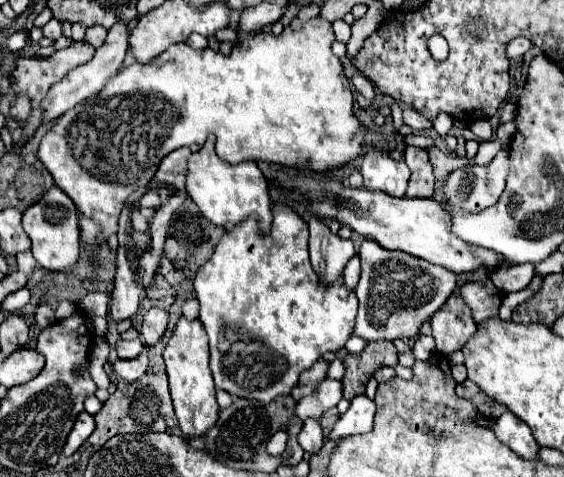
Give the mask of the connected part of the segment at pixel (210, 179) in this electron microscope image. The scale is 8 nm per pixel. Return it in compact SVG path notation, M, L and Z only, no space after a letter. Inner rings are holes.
M209 135L205 145L199 147L199 151L191 153L187 159L187 179L185 179L185 189L189 197L195 201L199 211L215 225L225 227L227 231L235 225L241 223L249 215L259 217L259 227L263 233L269 231L273 215L271 215L271 199L269 199L269 185L263 173L259 171L257 163L245 161L231 165L223 159L217 157L215 153L215 137Z

